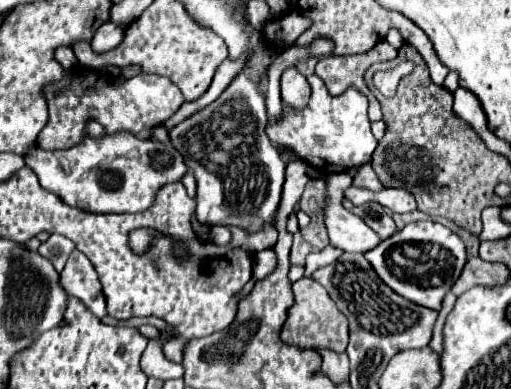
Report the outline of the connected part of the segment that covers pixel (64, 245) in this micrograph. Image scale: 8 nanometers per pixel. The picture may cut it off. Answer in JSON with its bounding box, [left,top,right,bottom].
[38,235,74,273]

